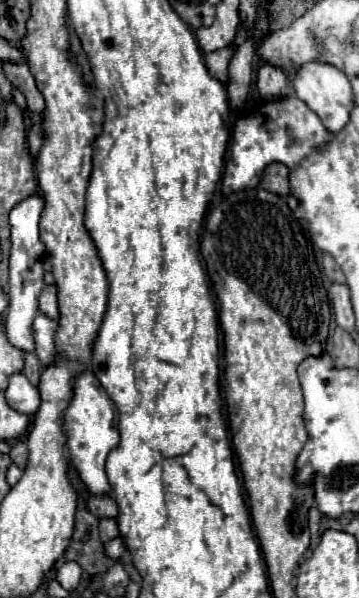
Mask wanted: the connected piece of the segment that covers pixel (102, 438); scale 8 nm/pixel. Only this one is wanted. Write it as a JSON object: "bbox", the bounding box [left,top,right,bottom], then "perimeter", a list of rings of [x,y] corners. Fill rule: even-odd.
{"bbox":[64,372,120,496],"perimeter":[[[84,372],[74,380],[74,398],[64,414],[64,430],[68,434],[68,442],[66,442],[68,452],[72,454],[72,460],[80,472],[82,482],[96,496],[110,494],[110,482],[106,478],[104,466],[106,466],[108,454],[120,442],[118,410],[92,372]]]}

